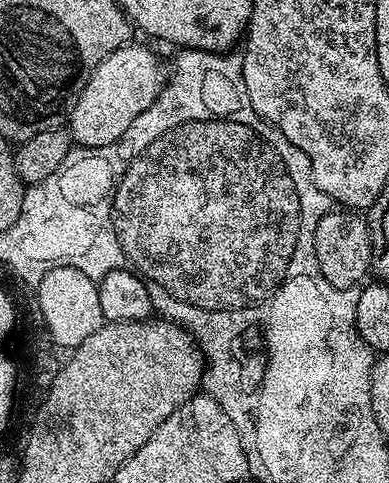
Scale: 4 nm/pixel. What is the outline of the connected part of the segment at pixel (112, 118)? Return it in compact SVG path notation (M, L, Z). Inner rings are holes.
M127 45L121 47L108 57L104 57L104 61L100 61L100 65L96 65L96 69L92 73L88 85L84 85L84 89L80 93L76 105L70 110L68 130L71 140L79 148L107 147L108 145L117 143L119 139L124 137L124 133L128 133L132 121L136 121L136 117L140 117L140 113L144 113L144 109L150 107L152 101L156 101L158 95L162 92L168 75L167 72L162 72L161 61L148 48L134 46Z

